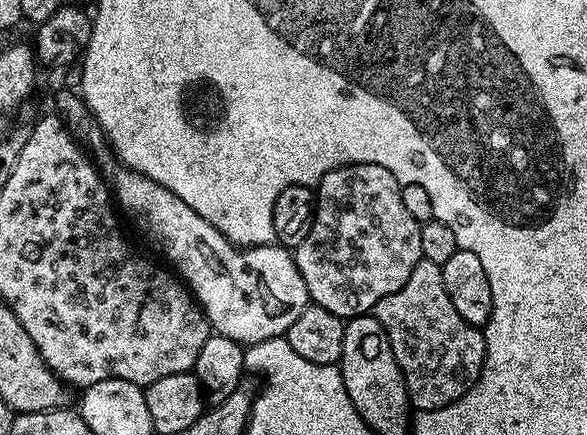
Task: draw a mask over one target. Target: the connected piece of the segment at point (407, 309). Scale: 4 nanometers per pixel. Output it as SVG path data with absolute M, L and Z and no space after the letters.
M420 258L409 280L405 280L405 284L397 288L397 292L385 296L375 305L373 316L389 336L393 356L407 385L407 397L416 411L453 404L462 394L469 392L469 388L475 384L479 373L483 371L483 361L487 359L487 341L483 338L482 329L469 325L461 316L461 312L453 308L453 300L449 300L449 292L445 292L443 268L433 264L433 260Z

